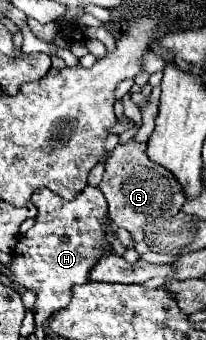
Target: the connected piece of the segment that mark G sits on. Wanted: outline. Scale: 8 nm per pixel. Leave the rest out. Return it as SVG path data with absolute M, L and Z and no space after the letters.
M128 141L126 145L118 145L108 163L104 177L100 181L100 191L104 193L108 201L108 215L110 219L118 225L124 227L134 241L144 239L144 225L154 221L154 219L164 219L176 215L186 197L182 195L182 187L178 187L178 181L164 169L158 167L156 163L150 163L146 159L146 145Z

